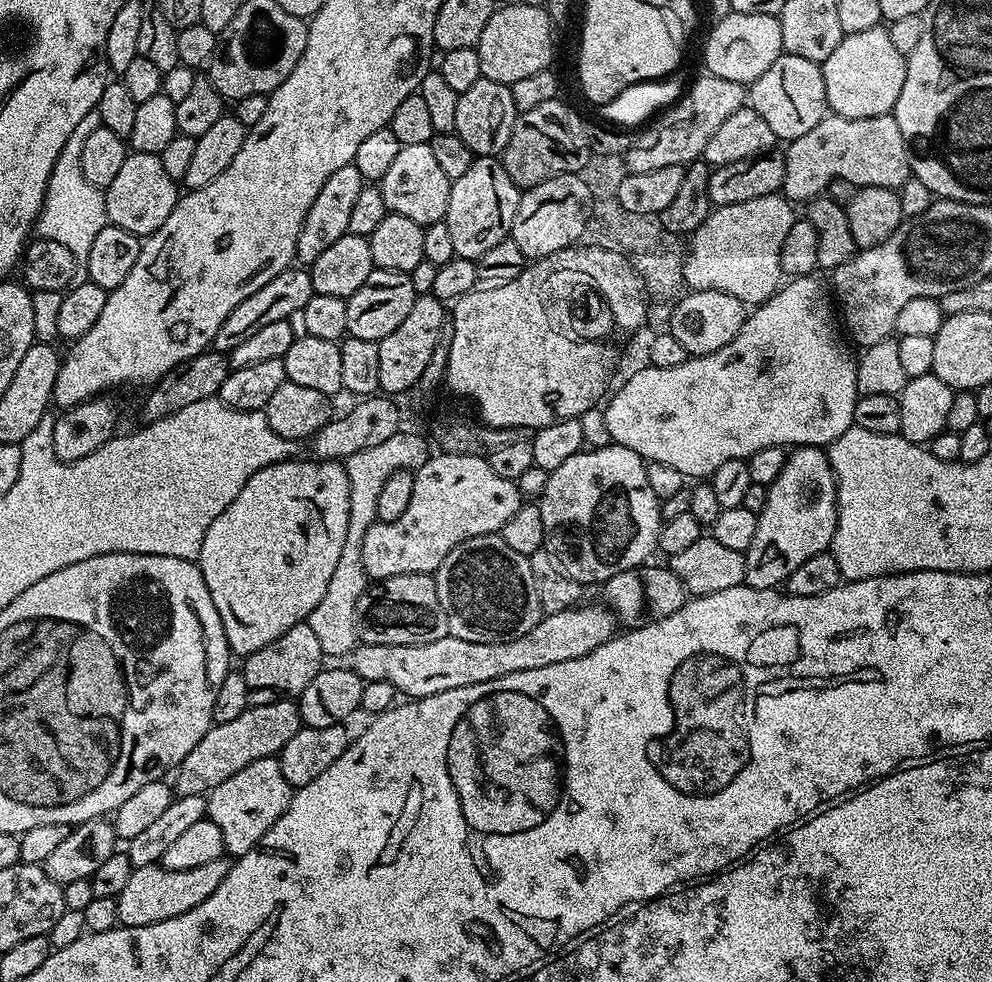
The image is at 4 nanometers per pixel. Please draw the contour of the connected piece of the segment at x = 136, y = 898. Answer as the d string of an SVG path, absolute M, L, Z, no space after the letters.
M221 858L192 869L166 869L160 864L133 868L130 882L126 882L122 894L116 897L120 924L125 928L150 926L154 922L186 914L194 906L198 906L198 902L206 902L206 898L210 898L210 894L214 894L214 890L222 886L222 878L226 878L229 867L229 861Z

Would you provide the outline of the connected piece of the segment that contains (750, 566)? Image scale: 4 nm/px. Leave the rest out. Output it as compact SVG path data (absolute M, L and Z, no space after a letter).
M796 446L788 452L782 472L774 482L767 485L766 506L758 514L758 530L750 546L743 552L746 562L744 583L749 588L779 589L810 558L820 552L829 551L832 547L838 510L836 509L836 475L828 461L828 453L820 446Z

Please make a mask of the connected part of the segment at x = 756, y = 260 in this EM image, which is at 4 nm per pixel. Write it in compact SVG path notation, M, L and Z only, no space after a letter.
M777 194L766 198L754 198L750 202L738 202L734 206L722 206L708 213L706 222L696 232L691 233L684 258L685 285L692 290L710 290L717 288L720 292L738 298L745 306L759 306L774 295L781 287L780 251L782 242L786 242L786 233L798 219L792 213L793 205L783 195Z

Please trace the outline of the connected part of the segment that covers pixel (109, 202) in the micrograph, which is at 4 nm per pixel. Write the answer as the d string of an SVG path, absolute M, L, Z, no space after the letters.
M129 151L114 182L103 189L108 223L141 238L153 236L170 218L170 210L174 210L178 199L176 188L178 181L166 174L166 166L162 166L157 153Z

